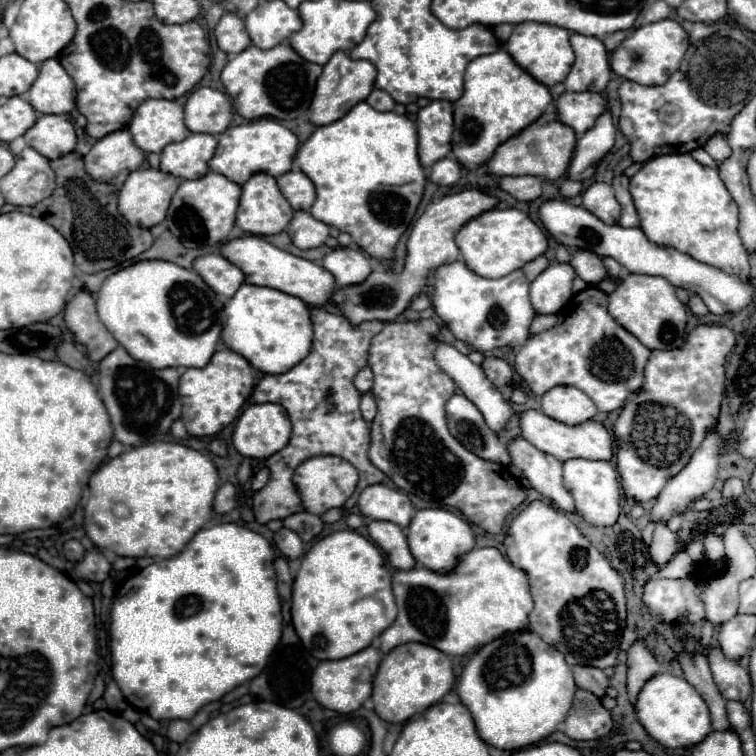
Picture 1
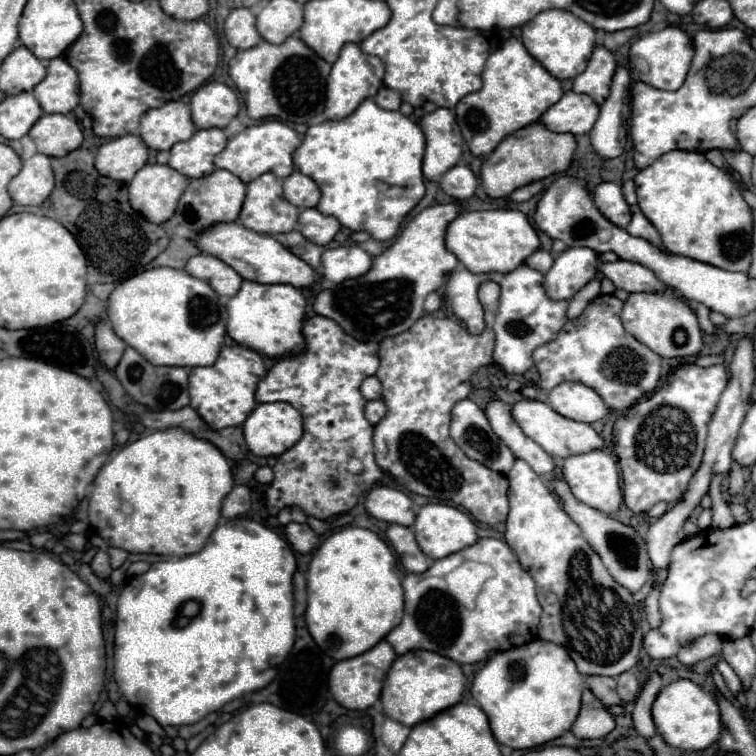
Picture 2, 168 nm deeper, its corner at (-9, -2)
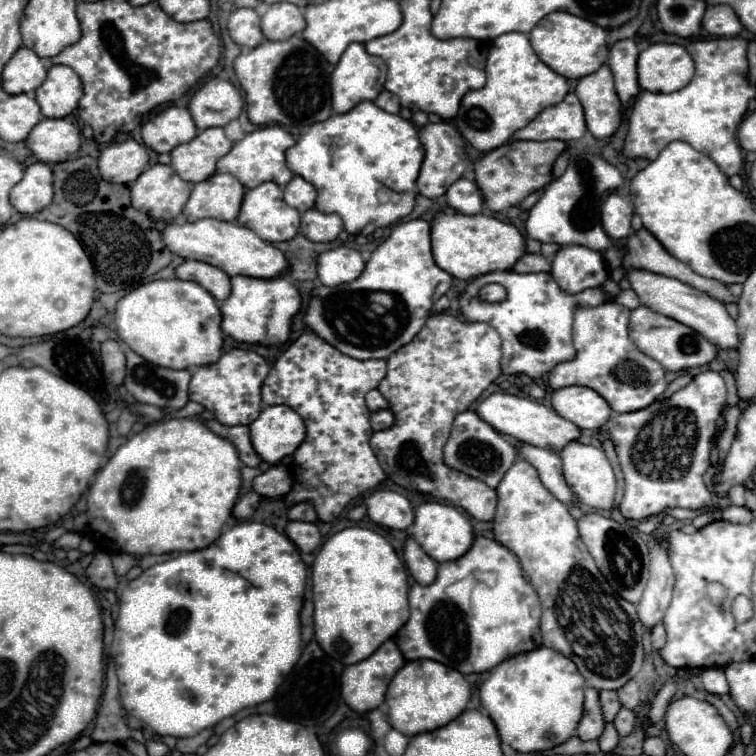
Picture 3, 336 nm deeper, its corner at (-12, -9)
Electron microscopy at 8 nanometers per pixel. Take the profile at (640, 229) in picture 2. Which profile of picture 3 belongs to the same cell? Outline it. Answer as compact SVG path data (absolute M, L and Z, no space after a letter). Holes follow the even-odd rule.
M640 229L638 233L632 233L632 235L628 237L626 253L624 253L622 265L616 267L616 269L612 269L612 271L610 271L610 277L612 277L614 281L620 281L620 279L626 277L626 273L628 273L630 269L642 269L642 271L650 271L650 273L674 277L674 279L678 279L678 281L682 281L682 283L686 283L686 285L690 285L690 287L694 287L694 289L700 289L700 291L708 293L710 297L714 297L714 299L718 299L718 301L722 301L722 303L736 303L736 301L738 301L738 297L732 295L732 291L730 291L724 283L720 283L720 281L716 281L716 279L706 279L706 277L694 273L686 263L674 259L674 257L658 243L658 239L656 239L650 231L646 231L646 229Z

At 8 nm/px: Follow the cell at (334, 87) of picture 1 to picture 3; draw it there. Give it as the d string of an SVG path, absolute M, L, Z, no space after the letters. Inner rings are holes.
M350 43L348 49L342 53L330 79L334 113L346 113L348 109L352 109L352 105L358 105L360 101L374 101L384 89L384 81L386 81L386 63L380 57L366 53L362 43Z

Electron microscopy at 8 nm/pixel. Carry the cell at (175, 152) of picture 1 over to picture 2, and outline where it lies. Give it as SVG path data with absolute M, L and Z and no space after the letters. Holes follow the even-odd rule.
M221 128L197 130L191 140L177 142L171 148L169 166L187 178L201 178L215 170L213 158L225 148L227 138Z

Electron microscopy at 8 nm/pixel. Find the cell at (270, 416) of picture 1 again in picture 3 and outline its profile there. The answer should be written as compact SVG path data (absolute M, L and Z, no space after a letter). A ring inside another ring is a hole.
M270 405L250 425L250 437L256 453L274 465L298 449L306 437L306 427L294 409Z

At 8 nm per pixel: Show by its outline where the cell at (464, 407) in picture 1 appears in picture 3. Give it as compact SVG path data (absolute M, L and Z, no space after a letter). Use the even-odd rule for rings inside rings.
M464 411L454 419L452 433L444 445L444 463L472 479L486 483L488 487L496 487L500 477L514 465L516 449L510 441L506 441L496 429L484 423L474 411Z

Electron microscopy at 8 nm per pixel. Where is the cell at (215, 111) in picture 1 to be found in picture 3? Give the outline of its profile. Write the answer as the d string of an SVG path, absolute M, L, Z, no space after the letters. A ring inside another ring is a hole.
M218 77L206 81L188 103L198 129L228 125L240 115L242 107L242 93L230 81L222 81Z

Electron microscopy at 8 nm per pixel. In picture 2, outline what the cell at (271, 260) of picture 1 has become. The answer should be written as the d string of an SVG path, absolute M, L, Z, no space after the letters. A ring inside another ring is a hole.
M223 222L221 226L213 226L213 230L205 230L205 234L197 236L197 246L229 264L237 270L245 280L259 282L259 284L291 284L295 288L313 288L319 282L319 272L313 270L307 262L299 256L289 252L269 234L257 234L237 222Z

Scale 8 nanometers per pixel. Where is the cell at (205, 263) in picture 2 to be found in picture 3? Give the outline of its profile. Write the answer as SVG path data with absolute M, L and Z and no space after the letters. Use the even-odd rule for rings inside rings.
M182 261L176 267L174 275L178 279L196 281L216 299L216 303L220 303L220 301L224 301L224 297L228 297L230 277L214 265L208 265L208 263L202 263L202 261Z

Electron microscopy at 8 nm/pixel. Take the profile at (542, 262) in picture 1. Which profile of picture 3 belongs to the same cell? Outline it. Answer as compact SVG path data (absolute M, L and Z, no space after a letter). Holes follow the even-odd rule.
M524 253L512 267L512 271L516 273L538 273L538 271L544 271L548 273L550 271L550 261L542 255L534 255L534 253Z

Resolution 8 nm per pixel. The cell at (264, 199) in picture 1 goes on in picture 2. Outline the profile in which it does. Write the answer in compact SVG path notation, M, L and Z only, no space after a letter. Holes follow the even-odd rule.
M263 174L249 182L237 222L259 234L291 232L297 224L299 208L285 200L281 186L283 180L273 174Z

